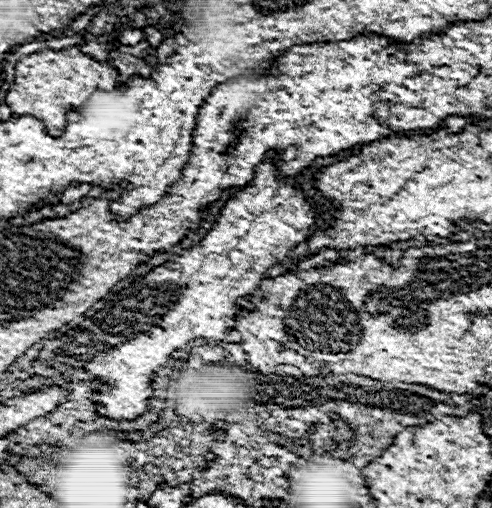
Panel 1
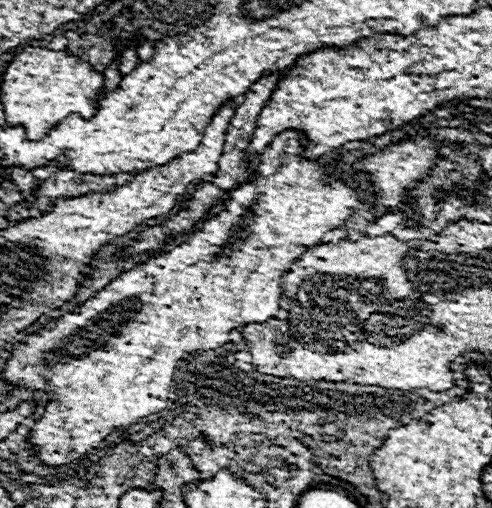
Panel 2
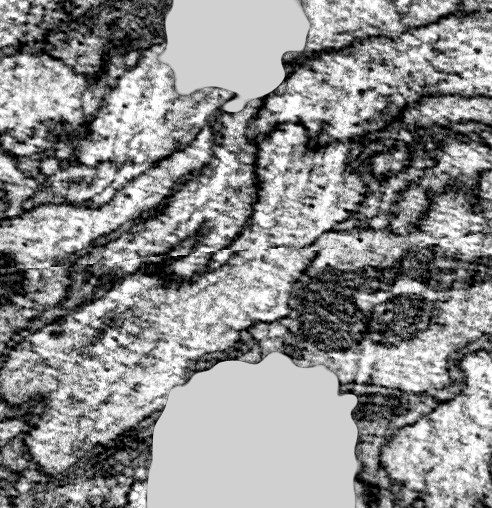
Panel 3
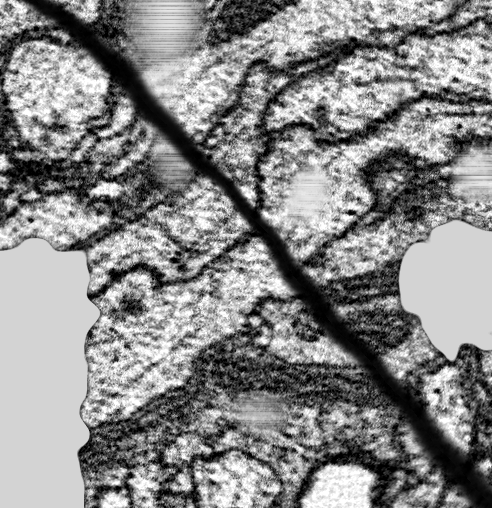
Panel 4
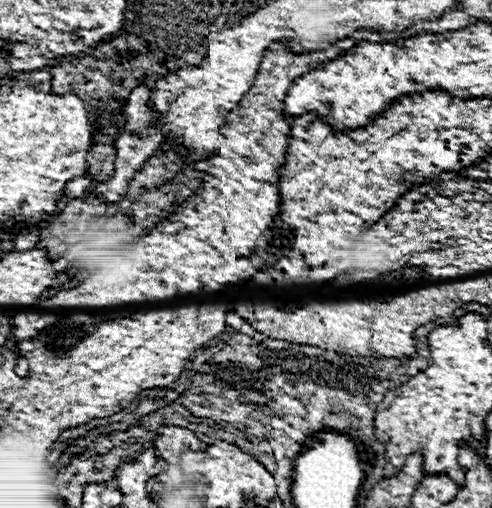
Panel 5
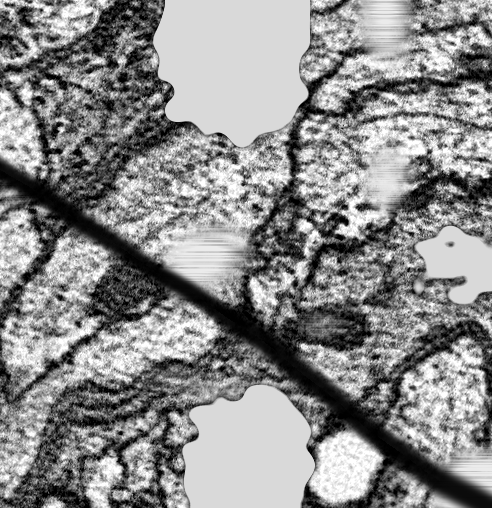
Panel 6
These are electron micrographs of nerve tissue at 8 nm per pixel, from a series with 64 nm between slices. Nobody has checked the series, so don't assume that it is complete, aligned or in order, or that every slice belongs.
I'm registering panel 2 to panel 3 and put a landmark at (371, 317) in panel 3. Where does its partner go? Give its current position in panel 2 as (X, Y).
(362, 318)

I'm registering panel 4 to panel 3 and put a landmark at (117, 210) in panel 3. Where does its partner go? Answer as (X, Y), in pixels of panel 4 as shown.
(142, 193)

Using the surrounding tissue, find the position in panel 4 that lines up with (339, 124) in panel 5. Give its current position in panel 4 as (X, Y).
(329, 127)

